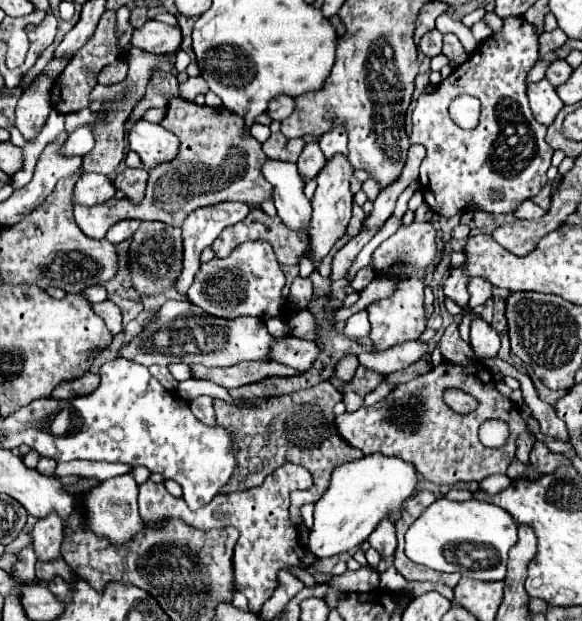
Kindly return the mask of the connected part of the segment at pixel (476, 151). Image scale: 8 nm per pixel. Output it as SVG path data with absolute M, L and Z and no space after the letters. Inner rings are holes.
M508 16L504 18L502 30L494 32L490 38L480 42L480 48L464 64L456 66L456 70L446 80L442 80L438 88L434 88L434 92L420 94L416 108L412 112L410 142L422 144L426 148L426 158L420 164L418 182L420 182L420 190L424 194L426 204L436 214L450 218L466 210L470 198L484 212L492 212L492 214L514 212L520 202L534 198L542 190L542 186L548 182L546 170L550 168L554 150L544 140L546 126L534 120L528 106L528 98L526 98L526 74L538 60L538 40L540 40L540 34L530 22L526 22L524 16ZM460 94L472 94L482 102L480 122L472 130L462 130L458 124L452 122L448 114L450 102Z

